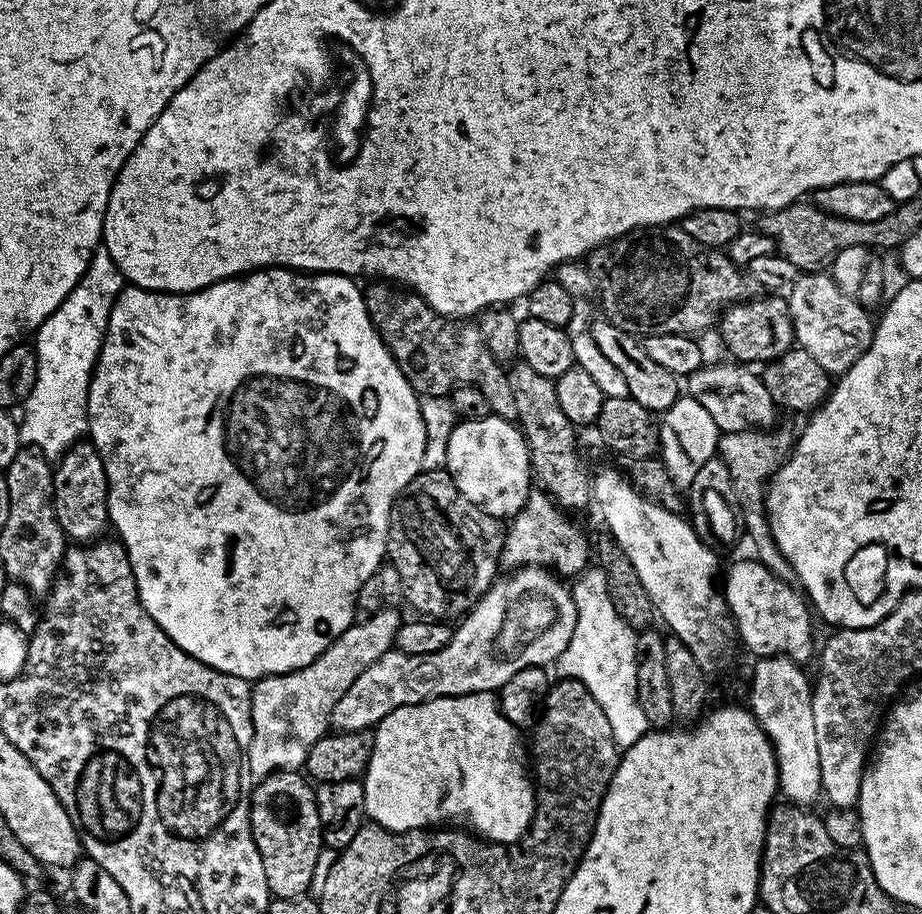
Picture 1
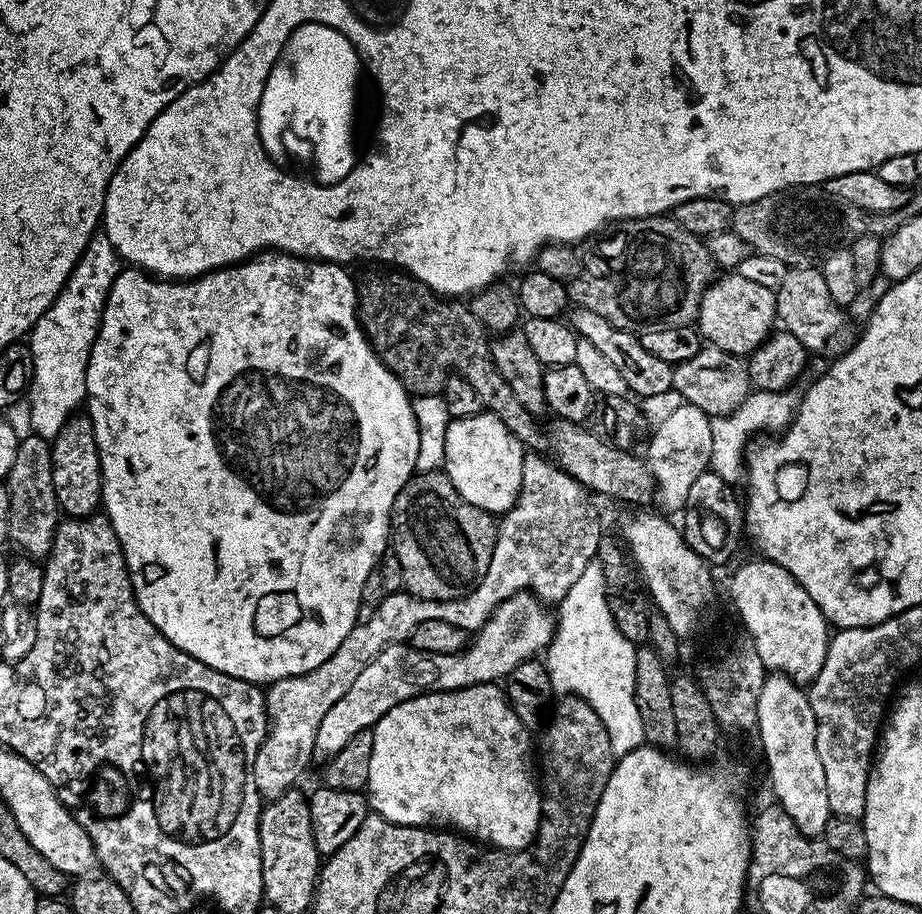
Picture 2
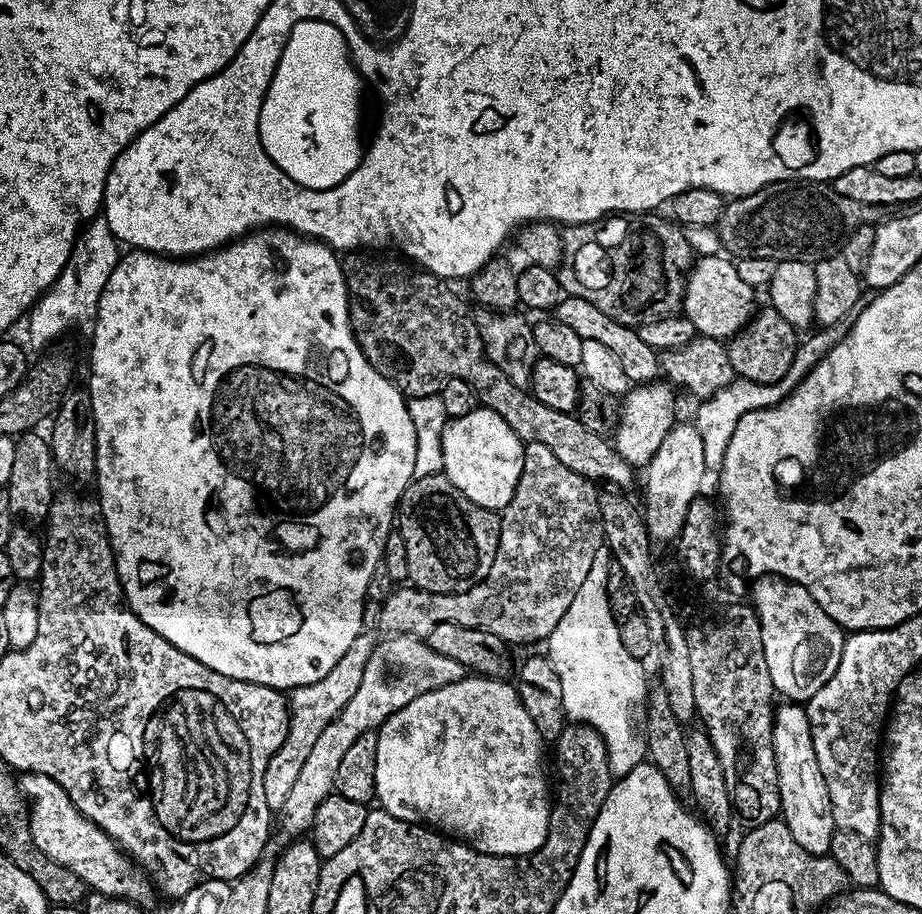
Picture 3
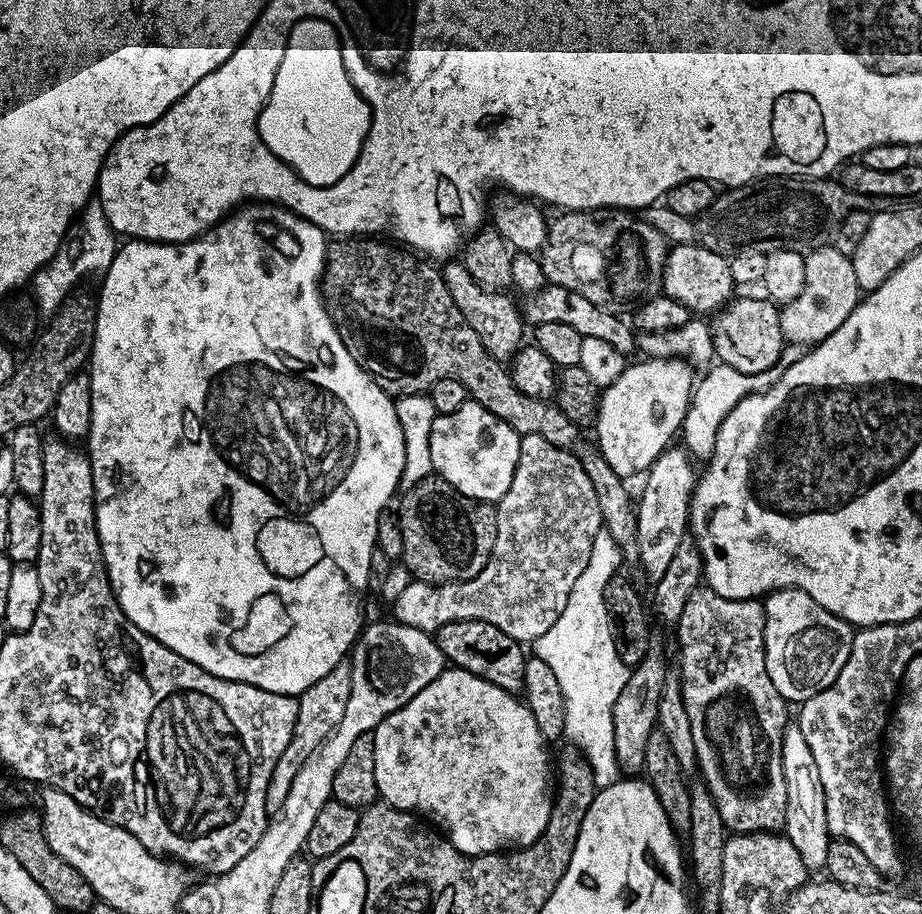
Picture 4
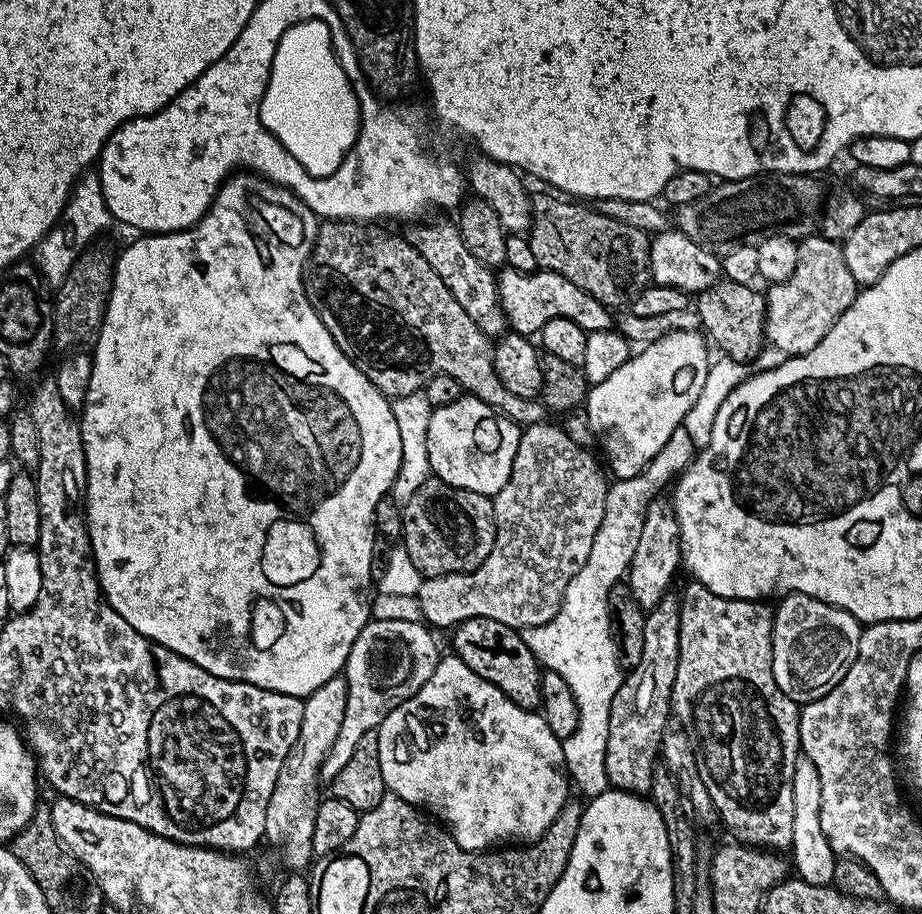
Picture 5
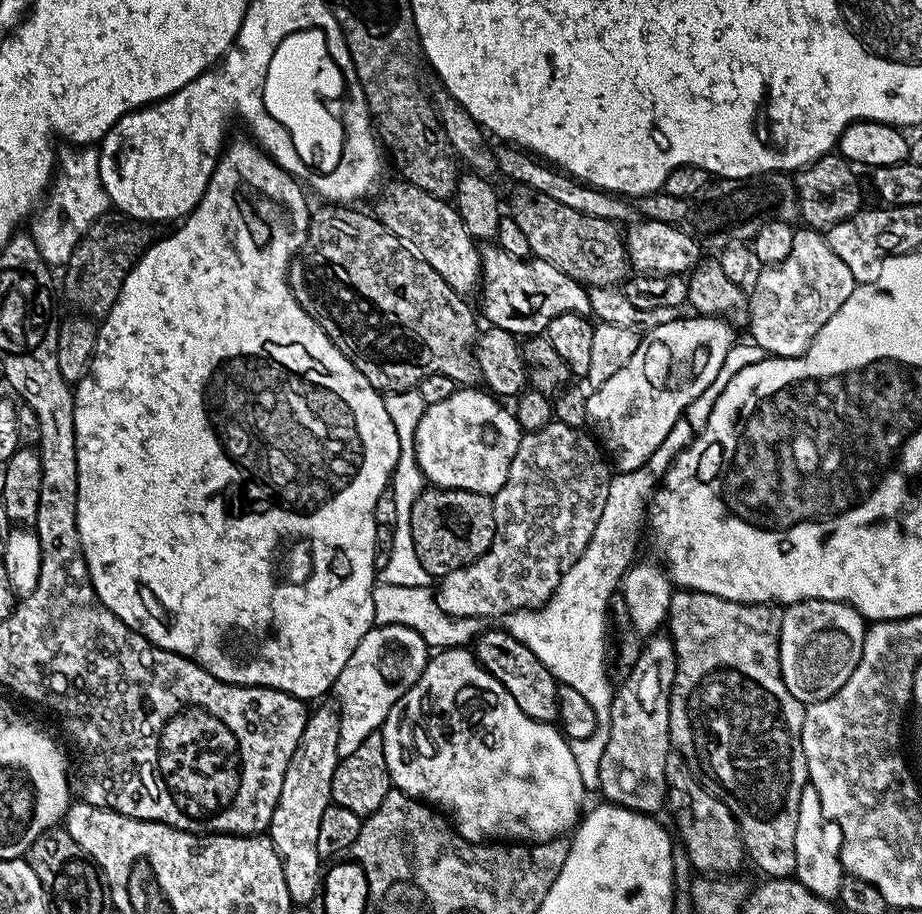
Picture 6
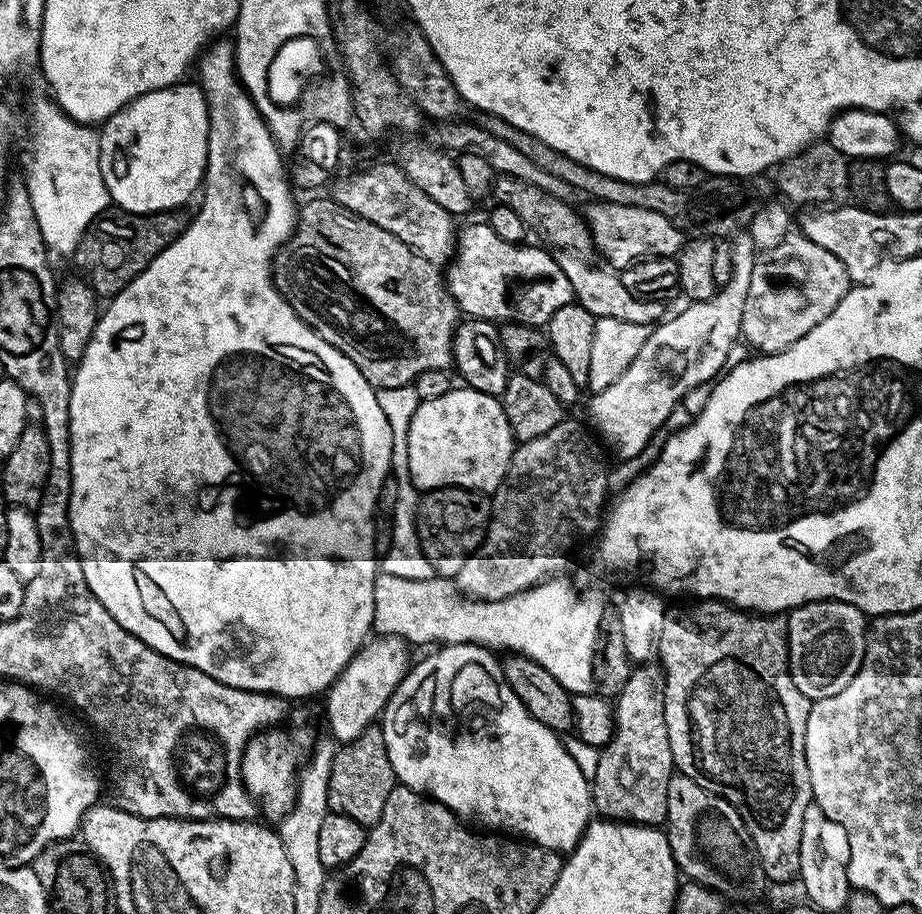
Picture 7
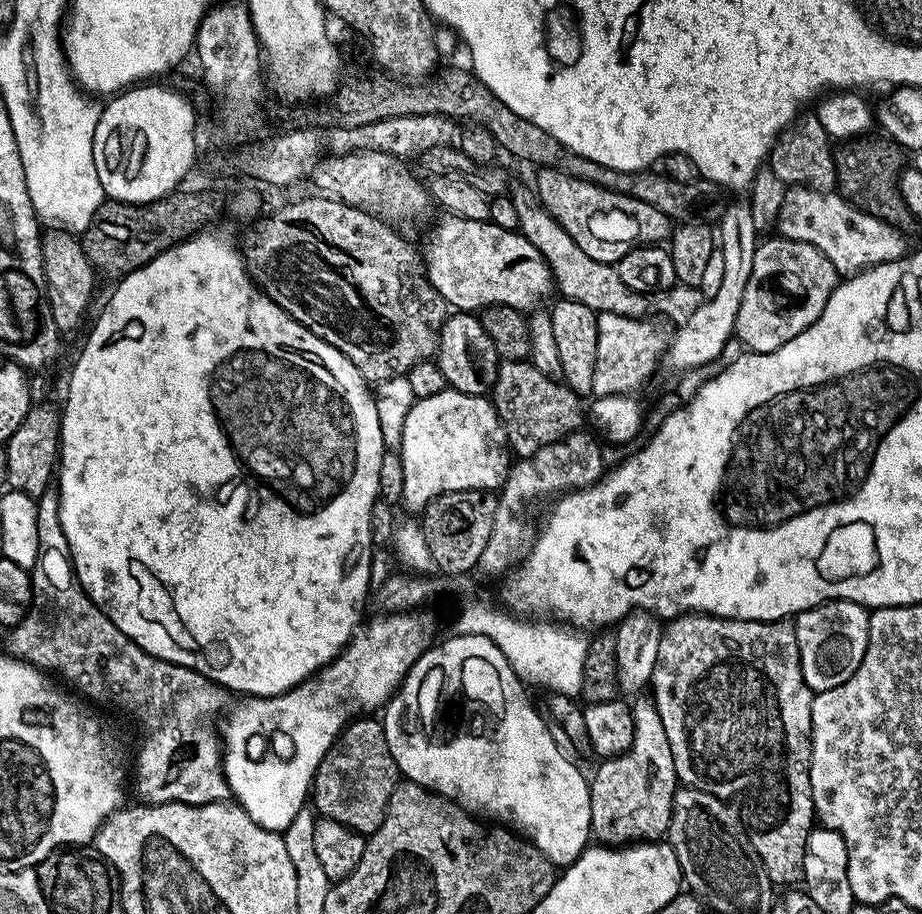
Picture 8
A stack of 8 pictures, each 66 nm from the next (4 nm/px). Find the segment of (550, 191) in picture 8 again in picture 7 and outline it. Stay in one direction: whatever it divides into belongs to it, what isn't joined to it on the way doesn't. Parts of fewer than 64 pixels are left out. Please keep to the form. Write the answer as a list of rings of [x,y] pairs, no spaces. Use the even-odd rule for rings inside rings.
[[[592,202],[589,205],[588,209],[583,209],[582,215],[592,233],[595,251],[600,251],[613,269],[623,270],[650,256],[676,258],[684,249],[685,233],[662,218],[662,214],[654,214],[654,210],[642,210],[642,206],[618,206],[610,202]]]

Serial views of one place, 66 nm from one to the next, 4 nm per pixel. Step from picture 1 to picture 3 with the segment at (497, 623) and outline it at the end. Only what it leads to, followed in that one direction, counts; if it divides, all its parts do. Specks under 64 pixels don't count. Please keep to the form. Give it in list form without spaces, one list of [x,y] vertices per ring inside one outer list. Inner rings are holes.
[[[388,634],[385,640],[377,639],[372,645],[372,653],[362,670],[362,682],[358,690],[346,702],[346,706],[318,734],[318,742],[310,746],[310,755],[306,757],[306,766],[298,773],[298,779],[290,790],[290,798],[282,802],[278,809],[278,824],[288,838],[300,838],[311,829],[314,814],[327,796],[334,792],[334,774],[346,750],[363,732],[379,729],[388,717],[393,716],[402,706],[414,702],[430,690],[438,690],[450,682],[463,680],[466,670],[454,658],[446,658],[430,650],[430,646],[419,636],[397,636]]]

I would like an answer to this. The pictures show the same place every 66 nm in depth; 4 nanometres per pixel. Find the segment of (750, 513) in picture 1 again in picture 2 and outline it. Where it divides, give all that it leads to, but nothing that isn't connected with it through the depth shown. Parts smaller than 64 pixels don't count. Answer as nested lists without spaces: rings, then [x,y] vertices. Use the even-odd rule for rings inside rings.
[[[793,381],[792,385],[782,391],[762,391],[755,389],[743,400],[738,412],[711,419],[711,462],[709,469],[718,474],[723,481],[733,486],[739,485],[746,474],[745,450],[752,437],[759,435],[761,429],[770,430],[772,434],[785,430],[792,422],[801,400],[805,396],[807,383]]]

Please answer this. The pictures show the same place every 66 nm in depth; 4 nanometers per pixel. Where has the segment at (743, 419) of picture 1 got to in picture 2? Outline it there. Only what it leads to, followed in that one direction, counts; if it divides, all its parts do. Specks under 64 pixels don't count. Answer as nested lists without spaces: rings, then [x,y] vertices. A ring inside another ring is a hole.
[[[711,346],[701,347],[694,358],[673,367],[672,392],[680,395],[679,399],[683,403],[698,406],[698,410],[702,410],[710,418],[735,413],[750,393],[747,363],[726,350]]]

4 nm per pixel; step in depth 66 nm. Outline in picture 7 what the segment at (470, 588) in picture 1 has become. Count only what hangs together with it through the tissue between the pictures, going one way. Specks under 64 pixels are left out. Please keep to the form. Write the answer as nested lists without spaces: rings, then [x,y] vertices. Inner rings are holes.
[[[454,487],[425,491],[416,505],[416,526],[421,552],[429,560],[435,575],[457,576],[468,559],[481,551],[491,520],[492,502],[483,492]]]

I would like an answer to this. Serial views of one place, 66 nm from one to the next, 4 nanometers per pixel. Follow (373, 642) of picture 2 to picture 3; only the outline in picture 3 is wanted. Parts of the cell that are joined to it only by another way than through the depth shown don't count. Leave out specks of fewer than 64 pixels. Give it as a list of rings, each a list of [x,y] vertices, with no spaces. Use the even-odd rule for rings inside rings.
[[[542,442],[525,443],[522,474],[518,478],[514,498],[510,498],[510,502],[502,510],[500,545],[496,551],[494,562],[490,566],[490,574],[486,574],[486,578],[482,582],[470,586],[466,591],[451,592],[450,594],[434,594],[415,586],[397,587],[379,605],[380,624],[385,628],[383,631],[397,636],[419,636],[424,638],[427,637],[430,630],[434,630],[434,626],[438,626],[438,622],[454,622],[458,626],[481,628],[487,632],[493,632],[505,642],[513,640],[516,644],[532,644],[535,640],[547,641],[549,634],[554,630],[554,626],[558,626],[562,614],[566,614],[570,602],[574,602],[574,594],[578,590],[578,586],[582,586],[582,582],[586,582],[586,574],[590,574],[590,566],[594,566],[594,558],[602,551],[604,531],[602,530],[602,518],[599,514],[599,496],[600,492],[593,481],[586,479],[582,474],[574,474],[574,470],[570,470],[570,466],[562,466],[562,462],[558,462],[558,458],[554,458],[552,451],[546,446],[542,446]],[[362,634],[354,638],[354,643],[342,658],[338,658],[338,663],[332,667],[330,674],[324,678],[318,678],[318,682],[310,682],[306,686],[298,686],[291,689],[288,701],[288,733],[278,746],[278,750],[270,758],[266,766],[264,775],[264,793],[269,808],[278,810],[286,798],[290,798],[290,790],[294,786],[294,781],[298,779],[298,773],[302,771],[302,766],[306,766],[306,757],[310,755],[310,746],[318,742],[318,734],[326,730],[326,726],[340,713],[350,702],[354,690],[358,690],[358,682],[362,682],[362,670],[372,653],[373,637]]]

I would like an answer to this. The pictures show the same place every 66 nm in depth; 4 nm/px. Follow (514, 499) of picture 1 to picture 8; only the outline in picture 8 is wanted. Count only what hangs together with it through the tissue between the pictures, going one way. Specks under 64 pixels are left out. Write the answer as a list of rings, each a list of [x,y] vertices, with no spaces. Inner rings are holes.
[[[445,388],[443,392],[438,394],[430,394],[430,398],[422,398],[413,404],[410,414],[406,414],[406,426],[402,426],[402,442],[400,443],[399,456],[402,462],[403,471],[403,507],[408,507],[412,514],[423,513],[425,506],[436,496],[441,496],[443,492],[465,492],[466,490],[496,490],[503,485],[504,479],[508,477],[508,469],[510,467],[510,449],[508,447],[508,439],[506,438],[506,430],[502,426],[502,422],[498,418],[496,408],[492,405],[488,396],[471,396],[470,394],[462,394],[455,392],[453,388]]]

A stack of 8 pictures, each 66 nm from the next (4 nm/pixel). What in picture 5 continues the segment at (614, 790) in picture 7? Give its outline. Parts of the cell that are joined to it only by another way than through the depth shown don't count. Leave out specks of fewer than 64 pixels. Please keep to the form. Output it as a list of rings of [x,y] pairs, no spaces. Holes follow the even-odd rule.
[[[668,591],[658,606],[647,611],[642,634],[642,662],[621,679],[618,694],[610,702],[610,726],[606,738],[606,774],[613,789],[648,794],[660,760],[660,743],[669,727],[674,678],[680,653],[680,596]]]

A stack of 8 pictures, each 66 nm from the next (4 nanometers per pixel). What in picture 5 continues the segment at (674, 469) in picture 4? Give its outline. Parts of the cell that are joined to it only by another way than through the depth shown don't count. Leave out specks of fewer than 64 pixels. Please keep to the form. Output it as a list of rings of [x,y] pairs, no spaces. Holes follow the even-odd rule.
[[[657,498],[648,507],[646,522],[642,522],[642,534],[638,537],[638,547],[626,573],[626,583],[634,594],[638,606],[649,610],[673,587],[672,579],[676,571],[681,571],[680,528],[676,525],[676,511],[667,499]]]

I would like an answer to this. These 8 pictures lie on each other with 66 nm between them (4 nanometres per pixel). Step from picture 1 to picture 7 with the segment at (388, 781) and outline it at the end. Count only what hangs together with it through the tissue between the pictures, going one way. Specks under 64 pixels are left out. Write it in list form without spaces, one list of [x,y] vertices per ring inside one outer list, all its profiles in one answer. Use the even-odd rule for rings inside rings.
[[[445,644],[432,651],[437,652],[409,667],[382,713],[384,741],[397,781],[446,805],[461,820],[481,824],[476,825],[481,829],[503,830],[552,852],[571,853],[594,809],[589,777],[578,770],[578,762],[574,762],[565,741],[526,710],[520,696],[506,682],[504,665],[498,656],[496,660],[493,649]]]

